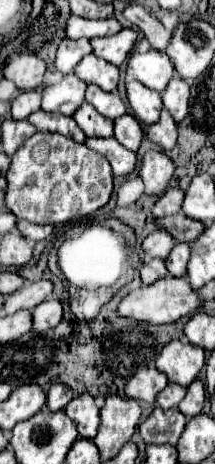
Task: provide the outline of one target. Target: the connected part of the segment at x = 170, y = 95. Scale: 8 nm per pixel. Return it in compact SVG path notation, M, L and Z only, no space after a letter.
M174 76L162 96L164 108L170 110L176 122L182 122L188 114L188 98L190 98L190 84L180 76Z

